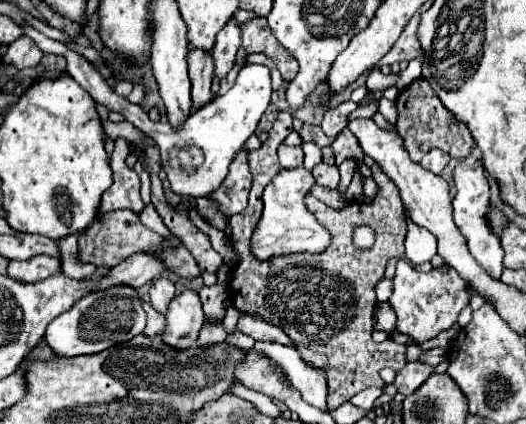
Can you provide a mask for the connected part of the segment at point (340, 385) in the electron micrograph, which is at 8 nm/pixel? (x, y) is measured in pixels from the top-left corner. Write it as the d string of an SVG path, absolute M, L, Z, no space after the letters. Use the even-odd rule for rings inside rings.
M278 112L278 118L270 130L270 138L262 144L262 148L248 152L248 164L250 164L250 172L252 172L252 190L250 190L250 200L244 212L234 214L228 218L232 236L230 236L230 244L236 252L236 264L232 268L230 274L230 284L228 284L228 296L232 300L232 304L246 314L258 314L262 320L282 328L290 338L294 338L294 344L300 352L300 356L318 366L324 368L328 374L328 406L330 408L338 408L340 404L348 402L352 396L356 396L358 392L366 390L366 388L384 388L384 380L380 378L380 370L382 368L392 368L392 370L400 370L406 364L406 346L396 343L391 337L383 343L376 343L372 340L372 312L378 304L376 300L376 284L384 278L384 268L386 262L394 256L402 256L404 254L404 236L406 236L406 220L402 214L402 202L400 202L400 192L394 186L394 182L382 174L380 166L374 164L371 167L372 178L379 180L379 191L372 202L362 202L362 200L352 200L348 202L346 208L342 210L334 210L330 206L326 206L324 202L320 202L318 198L314 198L312 194L306 195L306 208L316 216L316 220L330 232L332 236L332 244L322 250L320 254L282 254L282 256L274 256L270 260L258 260L252 250L250 250L250 238L260 222L262 216L262 192L266 188L266 184L270 182L280 171L280 164L277 155L277 149L282 140L292 132L292 114L290 112ZM356 226L370 226L376 234L376 240L372 244L372 248L368 250L358 250L352 244L352 230Z

